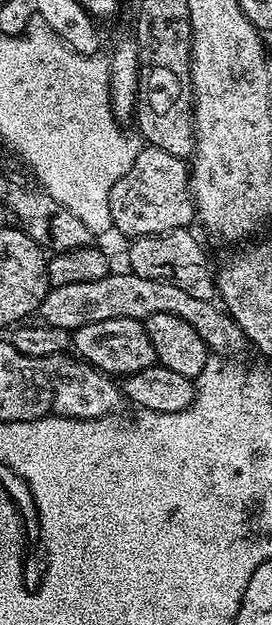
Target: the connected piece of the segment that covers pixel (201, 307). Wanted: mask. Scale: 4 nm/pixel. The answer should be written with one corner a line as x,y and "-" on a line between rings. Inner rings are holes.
108,272
101,280
93,280
85,284
63,284
51,286
47,295
41,300
37,311
42,325
61,328
73,332
85,324
93,324
97,320
113,320
114,318
137,318
145,320
158,314
172,314
189,324
195,334
205,343
208,351
227,352
230,346
241,342
239,327
233,319
221,312
214,301
206,302
189,296
189,292
177,288
177,284
165,284
165,280
149,280
145,276
137,276
130,272
115,274

